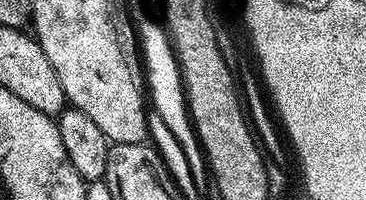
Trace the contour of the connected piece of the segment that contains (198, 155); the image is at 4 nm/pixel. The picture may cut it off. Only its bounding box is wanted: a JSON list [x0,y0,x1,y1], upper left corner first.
[140,16,210,184]

